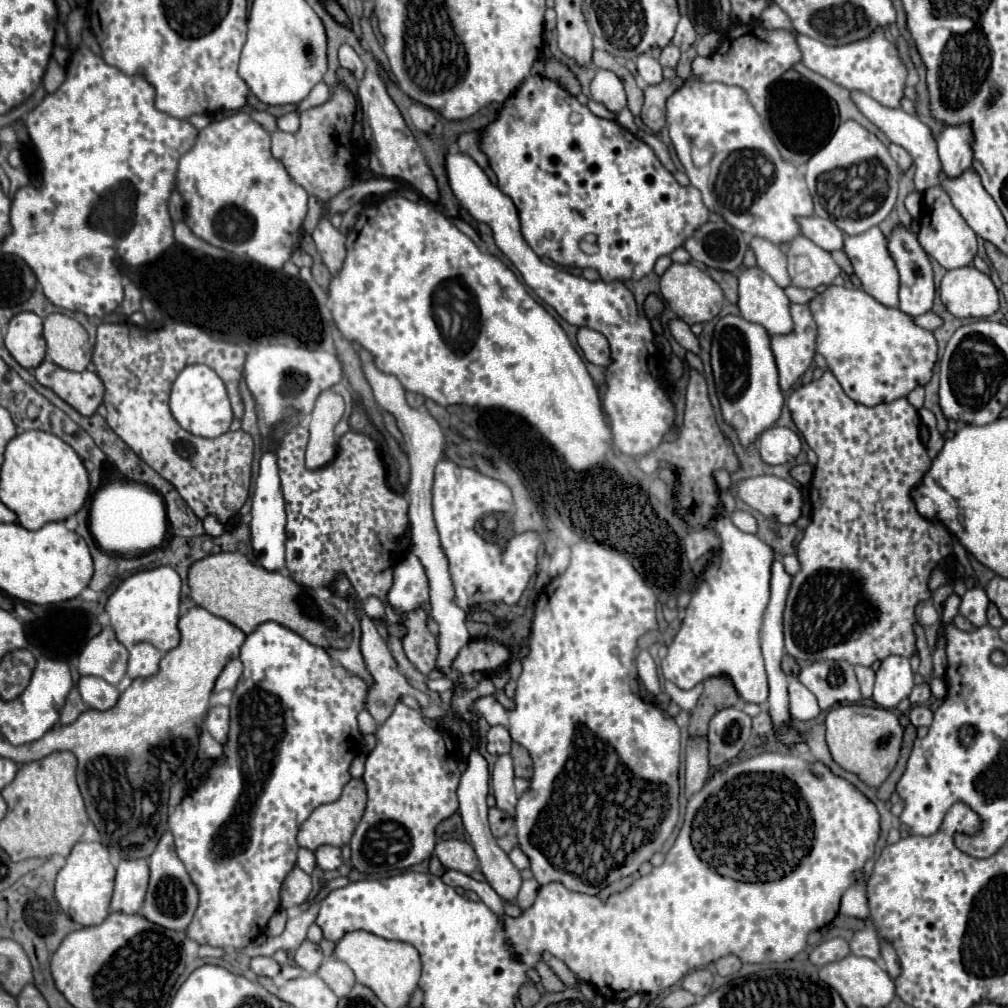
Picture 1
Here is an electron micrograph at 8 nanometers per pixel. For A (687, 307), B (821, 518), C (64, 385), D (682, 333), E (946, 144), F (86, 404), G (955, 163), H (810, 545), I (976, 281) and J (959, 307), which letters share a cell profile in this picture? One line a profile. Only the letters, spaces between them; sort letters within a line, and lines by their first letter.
A
B H
C F
D
E G
I J

